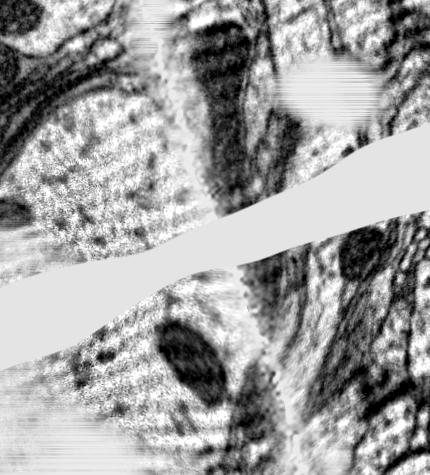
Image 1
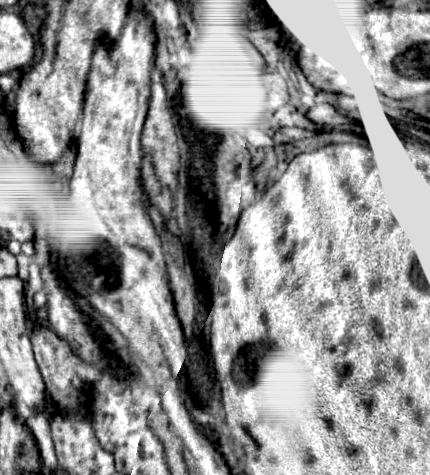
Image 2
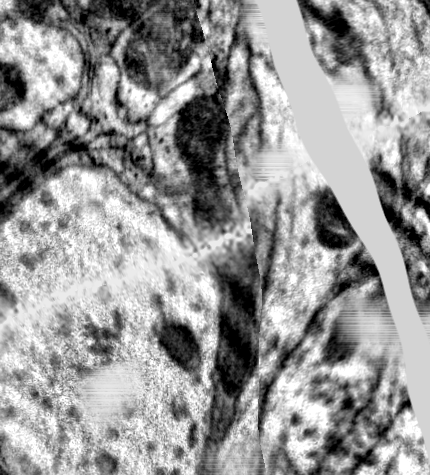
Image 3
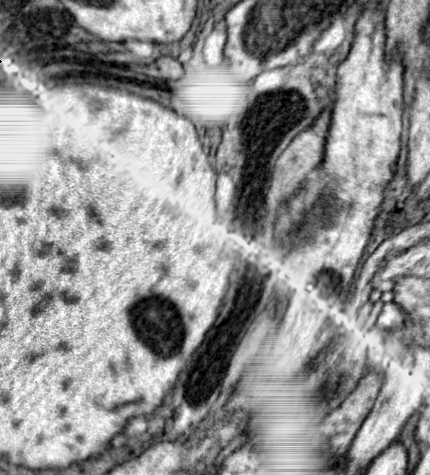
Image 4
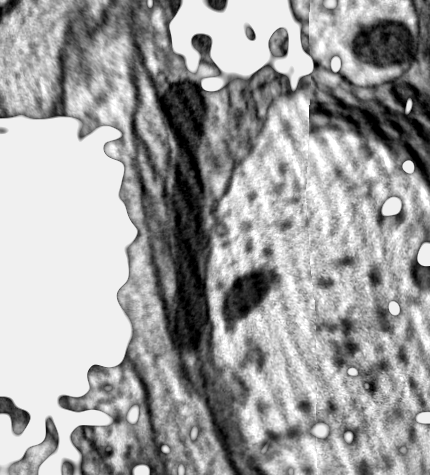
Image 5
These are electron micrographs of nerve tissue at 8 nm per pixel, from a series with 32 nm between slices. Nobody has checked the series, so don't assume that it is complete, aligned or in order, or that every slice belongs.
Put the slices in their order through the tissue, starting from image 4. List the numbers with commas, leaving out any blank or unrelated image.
4, 1, 2, 5, 3

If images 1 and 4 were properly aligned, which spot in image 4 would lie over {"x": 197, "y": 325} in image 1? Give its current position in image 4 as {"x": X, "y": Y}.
{"x": 177, "y": 297}

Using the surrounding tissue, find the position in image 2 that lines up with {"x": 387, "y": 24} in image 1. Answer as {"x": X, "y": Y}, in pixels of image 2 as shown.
{"x": 25, "y": 119}

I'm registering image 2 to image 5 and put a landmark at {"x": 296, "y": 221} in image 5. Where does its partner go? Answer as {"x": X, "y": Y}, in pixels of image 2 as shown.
{"x": 287, "y": 283}

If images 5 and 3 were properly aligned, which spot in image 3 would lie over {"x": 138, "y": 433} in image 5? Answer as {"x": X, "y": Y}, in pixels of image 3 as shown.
{"x": 272, "y": 440}

